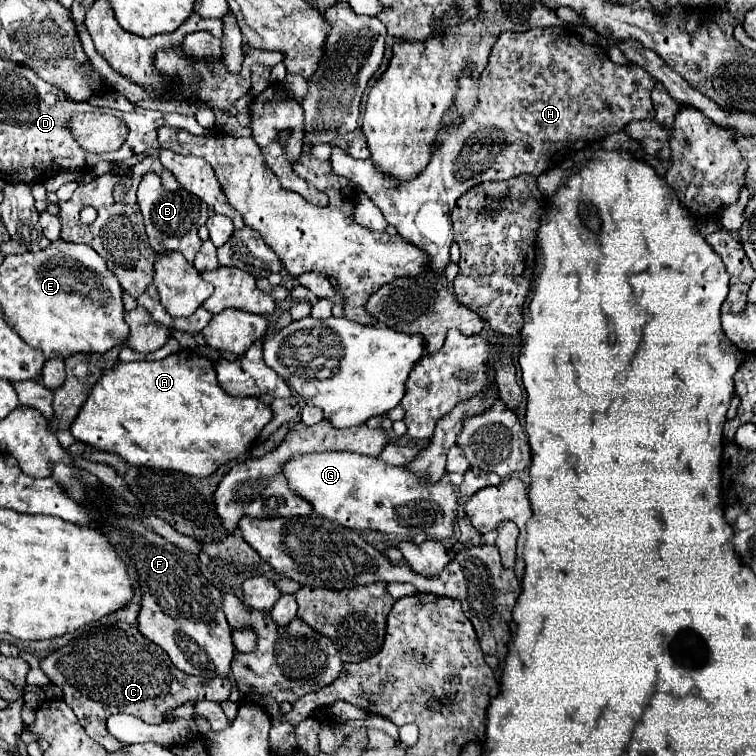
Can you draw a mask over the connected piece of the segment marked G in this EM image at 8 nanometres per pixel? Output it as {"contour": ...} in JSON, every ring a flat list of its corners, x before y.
{"contour":[[349,451,295,455,283,471,291,489,311,501,317,515,339,521,343,527,393,533,409,541,419,533,425,533,427,539,435,541,453,537,459,499,455,487,445,479,431,483,425,477,413,475,407,467,387,465,385,461,379,461,379,457]]}

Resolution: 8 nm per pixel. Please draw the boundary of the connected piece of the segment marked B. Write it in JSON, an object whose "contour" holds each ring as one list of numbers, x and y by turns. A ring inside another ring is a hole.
{"contour":[[157,173,143,175,139,189,137,189,137,205,143,215,143,223,145,223,145,231,147,231,151,249,159,255,167,253,167,251,179,251,185,255,185,259,189,263,193,263,193,257,201,245,197,229,201,225,205,225,205,221,209,217,207,205,185,189,177,189,177,191,163,189,161,177]]}

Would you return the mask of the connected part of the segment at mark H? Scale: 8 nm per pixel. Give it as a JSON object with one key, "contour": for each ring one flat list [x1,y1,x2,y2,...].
{"contour":[[567,27,529,29,523,32,503,31,499,33,489,53,489,61,481,73,481,81,473,79,469,69,463,69,463,73,459,75,459,89,451,113,443,119,445,125,453,127,453,131,439,133,439,149,435,149,431,161,427,163,427,169,423,169,423,173,419,173,415,181,391,181,391,177,383,177,383,173,375,169,371,157,359,161,349,157,339,147,333,147,331,163,337,175,353,181,383,211,387,223,395,225,397,233,405,241,429,253,431,269,441,273,449,263,449,247,453,243,451,209,465,191,491,179,503,181,523,173,537,177,543,171,557,167,561,161,573,157,577,151,591,147,591,143,599,143,607,135,621,131,627,123,635,119,653,119,653,87,655,79,651,79,645,69,635,63,615,65,601,45,583,43,581,37]]}

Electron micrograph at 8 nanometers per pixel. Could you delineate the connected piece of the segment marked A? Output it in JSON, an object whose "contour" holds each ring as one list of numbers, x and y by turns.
{"contour":[[181,349,163,361,117,363,113,369,107,369,75,417,71,433,77,441,89,443,99,451,121,455,129,465,147,465,193,477,209,477,223,463,251,451,261,429,271,419,271,407,263,405,259,399,237,399,227,395,217,383,217,373,209,357,203,357,197,351]]}

